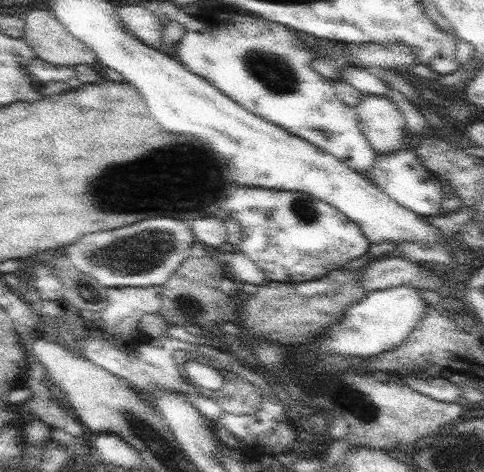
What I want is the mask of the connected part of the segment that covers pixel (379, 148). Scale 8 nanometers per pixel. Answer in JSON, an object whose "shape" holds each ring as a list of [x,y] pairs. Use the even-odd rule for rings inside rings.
{"shape":[[[363,96],[356,106],[360,128],[377,156],[406,148],[406,119],[400,107],[389,97]]]}

